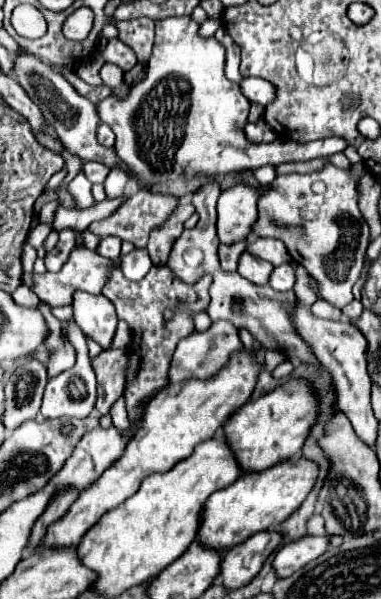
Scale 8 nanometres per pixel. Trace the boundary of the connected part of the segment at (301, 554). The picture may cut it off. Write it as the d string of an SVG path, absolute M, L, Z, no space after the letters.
M306 535L306 537L298 539L298 541L286 543L276 553L276 557L272 561L272 571L276 573L278 579L290 577L292 573L302 569L310 561L318 559L326 549L328 549L328 537Z

